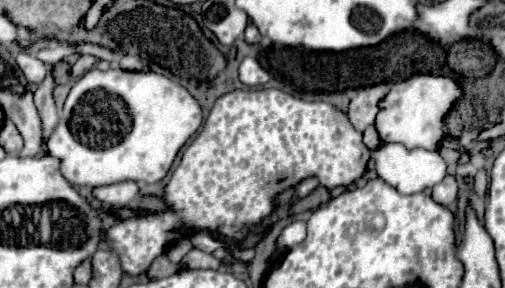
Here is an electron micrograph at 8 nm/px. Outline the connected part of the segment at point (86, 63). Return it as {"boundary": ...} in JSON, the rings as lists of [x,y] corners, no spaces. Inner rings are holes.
{"boundary":[[[84,54],[84,56],[80,56],[74,64],[72,64],[72,70],[70,70],[70,78],[76,78],[76,76],[82,76],[84,72],[88,72],[90,68],[94,68],[94,64],[96,64],[96,58],[94,56],[88,56],[88,54]]]}

